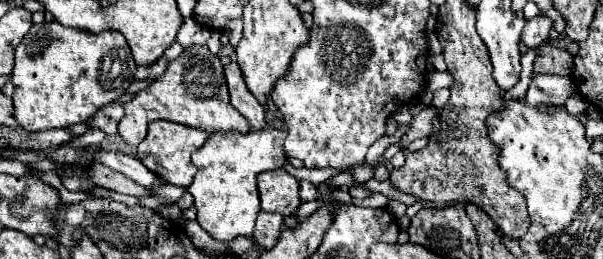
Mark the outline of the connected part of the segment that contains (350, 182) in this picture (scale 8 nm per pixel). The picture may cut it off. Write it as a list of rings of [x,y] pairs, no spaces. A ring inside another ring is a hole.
[[[349,172],[339,173],[338,175],[329,178],[326,182],[327,184],[331,184],[331,186],[335,186],[335,188],[340,188],[342,186],[357,186],[352,174]]]

